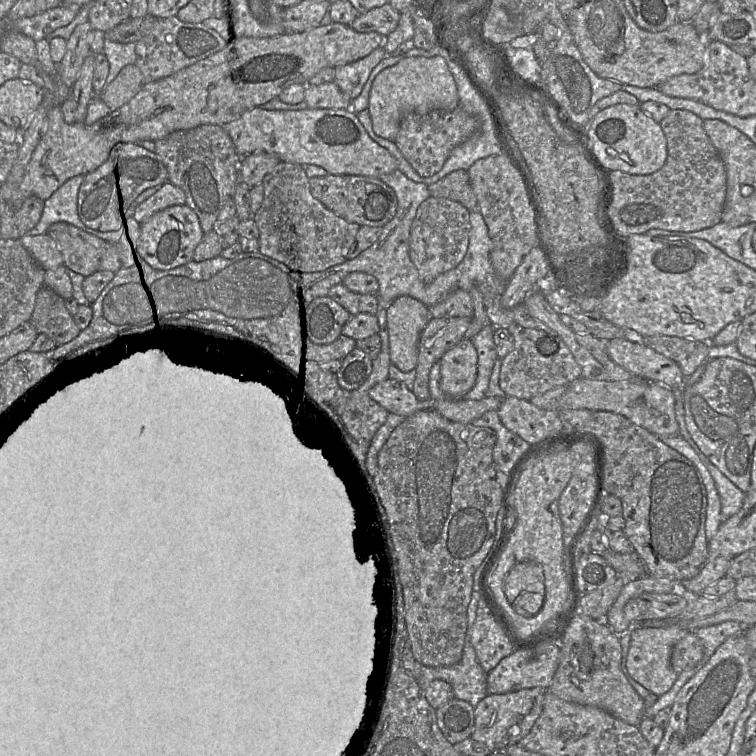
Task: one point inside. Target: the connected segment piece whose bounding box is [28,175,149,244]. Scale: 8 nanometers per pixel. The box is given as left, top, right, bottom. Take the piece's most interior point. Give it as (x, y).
(61, 206)

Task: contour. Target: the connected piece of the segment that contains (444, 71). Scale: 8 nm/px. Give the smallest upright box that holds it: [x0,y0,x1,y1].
[365,56,459,141]

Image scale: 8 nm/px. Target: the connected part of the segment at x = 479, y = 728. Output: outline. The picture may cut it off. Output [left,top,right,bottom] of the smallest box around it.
[470,687,547,752]

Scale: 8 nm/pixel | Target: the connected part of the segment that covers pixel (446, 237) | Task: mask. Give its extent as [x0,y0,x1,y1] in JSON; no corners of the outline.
[408,196,469,283]

